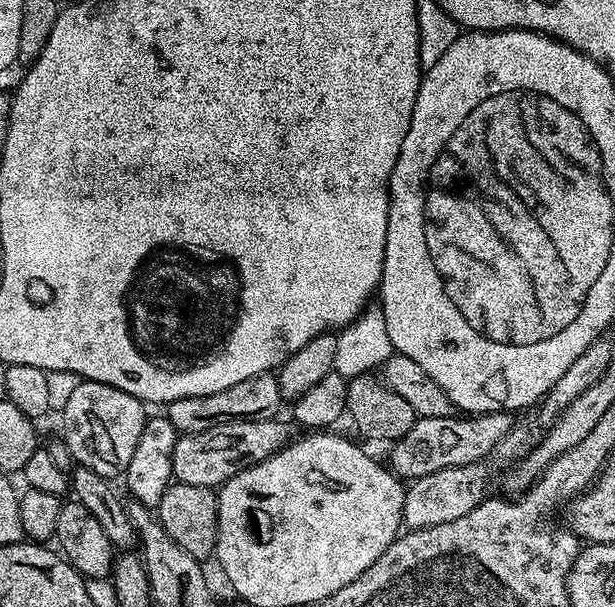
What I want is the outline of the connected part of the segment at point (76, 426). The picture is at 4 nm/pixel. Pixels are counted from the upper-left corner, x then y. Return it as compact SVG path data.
M81 380L70 403L66 403L62 410L62 439L72 452L73 462L82 464L103 477L119 478L130 463L130 455L134 455L134 447L138 447L138 435L142 435L142 427L146 420L144 409L145 402L139 401L134 395L118 387Z

